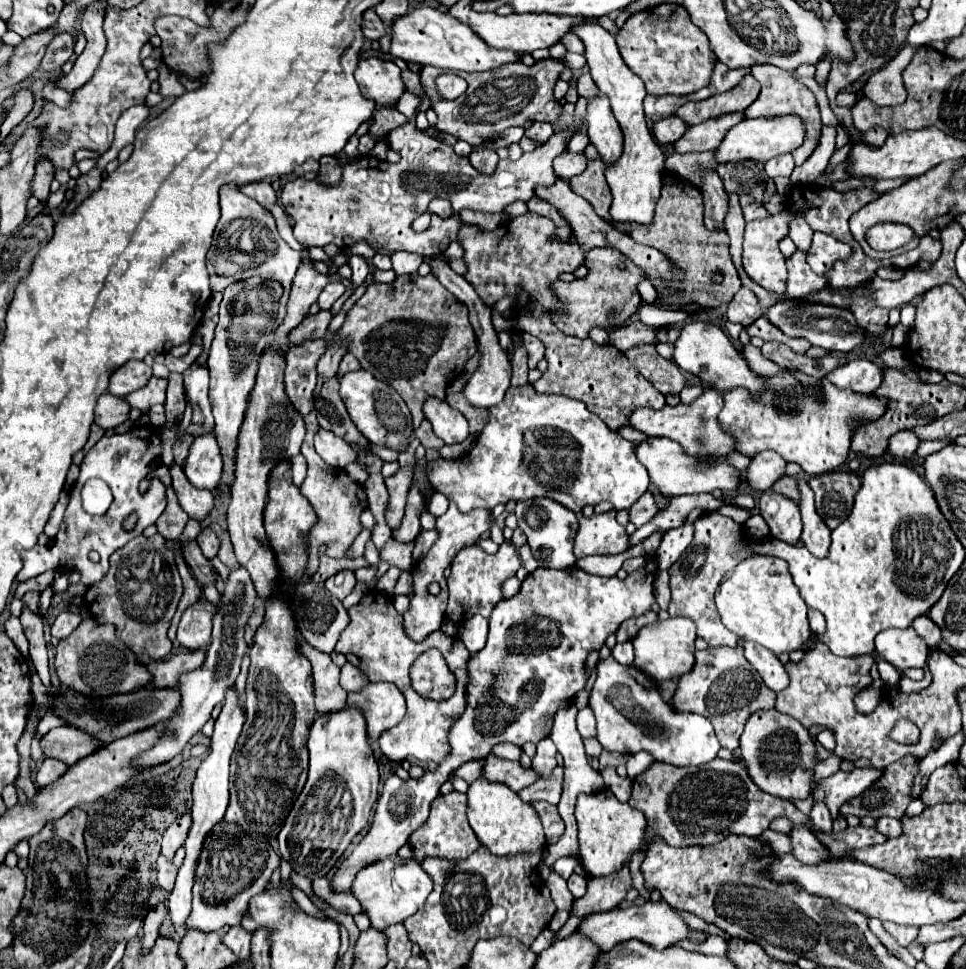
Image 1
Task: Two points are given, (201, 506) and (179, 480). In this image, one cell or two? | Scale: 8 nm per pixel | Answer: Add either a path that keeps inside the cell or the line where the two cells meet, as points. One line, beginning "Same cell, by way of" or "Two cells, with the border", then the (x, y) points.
Same cell, by way of (195, 507)

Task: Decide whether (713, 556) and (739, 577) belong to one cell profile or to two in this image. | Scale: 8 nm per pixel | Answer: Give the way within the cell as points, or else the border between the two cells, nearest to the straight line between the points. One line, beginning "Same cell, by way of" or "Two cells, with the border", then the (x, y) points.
Two cells, with the border (732, 631), (729, 631), (723, 625), (714, 600), (714, 594), (722, 580), (728, 575), (728, 572), (733, 570), (741, 561), (752, 556), (752, 554)

